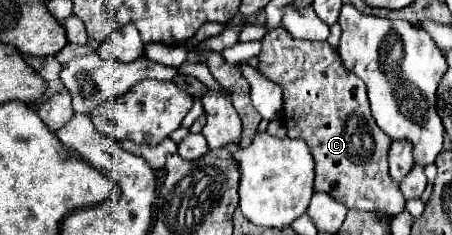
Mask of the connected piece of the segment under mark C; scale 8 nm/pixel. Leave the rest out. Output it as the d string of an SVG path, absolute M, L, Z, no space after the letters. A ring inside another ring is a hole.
M278 25L262 39L256 69L282 87L282 121L288 137L304 139L316 159L316 191L332 195L348 209L380 209L388 215L404 209L404 197L388 173L390 137L370 115L362 79L342 67L338 51L328 41L294 39Z

